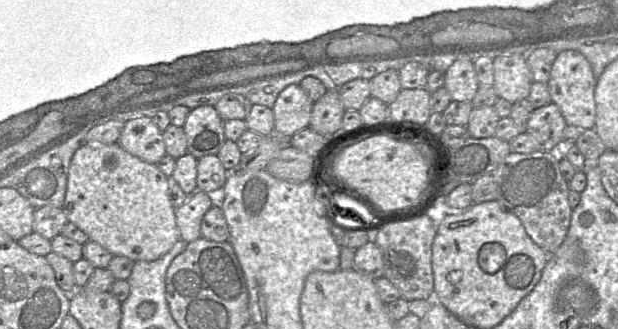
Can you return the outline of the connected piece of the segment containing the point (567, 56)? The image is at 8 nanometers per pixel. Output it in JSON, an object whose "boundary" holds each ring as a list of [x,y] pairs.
{"boundary":[[[566,50],[556,54],[547,85],[551,102],[559,107],[567,125],[576,126],[582,130],[595,127],[596,81],[591,64],[581,53],[574,50]]]}

